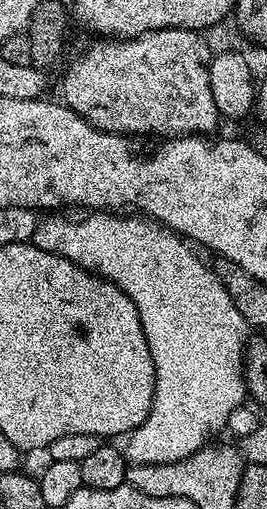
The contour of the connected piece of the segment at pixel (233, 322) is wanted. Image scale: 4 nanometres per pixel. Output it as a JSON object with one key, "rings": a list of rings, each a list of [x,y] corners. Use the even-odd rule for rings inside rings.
{"rings":[[[95,211],[86,215],[85,219],[66,219],[66,214],[51,213],[46,217],[40,218],[35,225],[35,232],[31,238],[31,242],[36,247],[57,253],[61,257],[65,257],[69,261],[73,261],[77,265],[81,265],[87,271],[92,271],[104,279],[115,283],[119,288],[137,305],[139,316],[141,317],[141,325],[145,329],[145,341],[149,345],[149,353],[153,357],[153,365],[155,366],[155,396],[153,397],[153,405],[149,409],[149,417],[145,417],[145,421],[141,421],[140,429],[143,430],[143,459],[166,459],[168,463],[176,463],[185,457],[189,457],[193,453],[197,453],[201,448],[208,446],[210,435],[215,435],[219,430],[223,431],[227,426],[227,418],[233,409],[245,403],[249,392],[247,390],[247,375],[245,374],[245,352],[249,342],[249,326],[243,319],[241,313],[237,311],[233,297],[226,292],[225,285],[215,275],[214,270],[210,266],[207,267],[201,260],[195,256],[196,248],[192,246],[188,240],[182,235],[175,234],[174,231],[163,226],[162,223],[155,222],[154,219],[140,214],[125,217],[123,215],[111,215],[109,211]]]}

